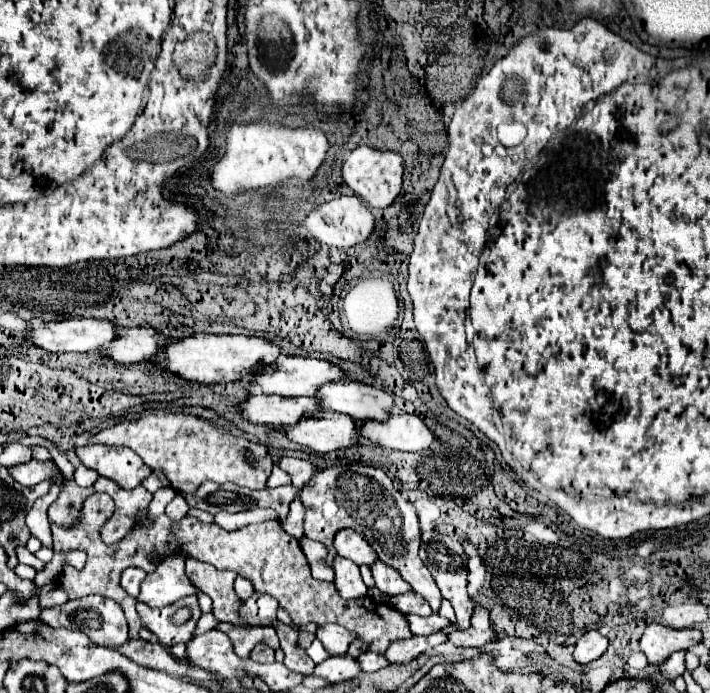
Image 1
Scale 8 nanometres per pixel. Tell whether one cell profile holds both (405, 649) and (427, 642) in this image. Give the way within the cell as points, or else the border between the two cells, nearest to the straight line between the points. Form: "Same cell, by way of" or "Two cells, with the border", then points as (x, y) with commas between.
Same cell, by way of (416, 649)

